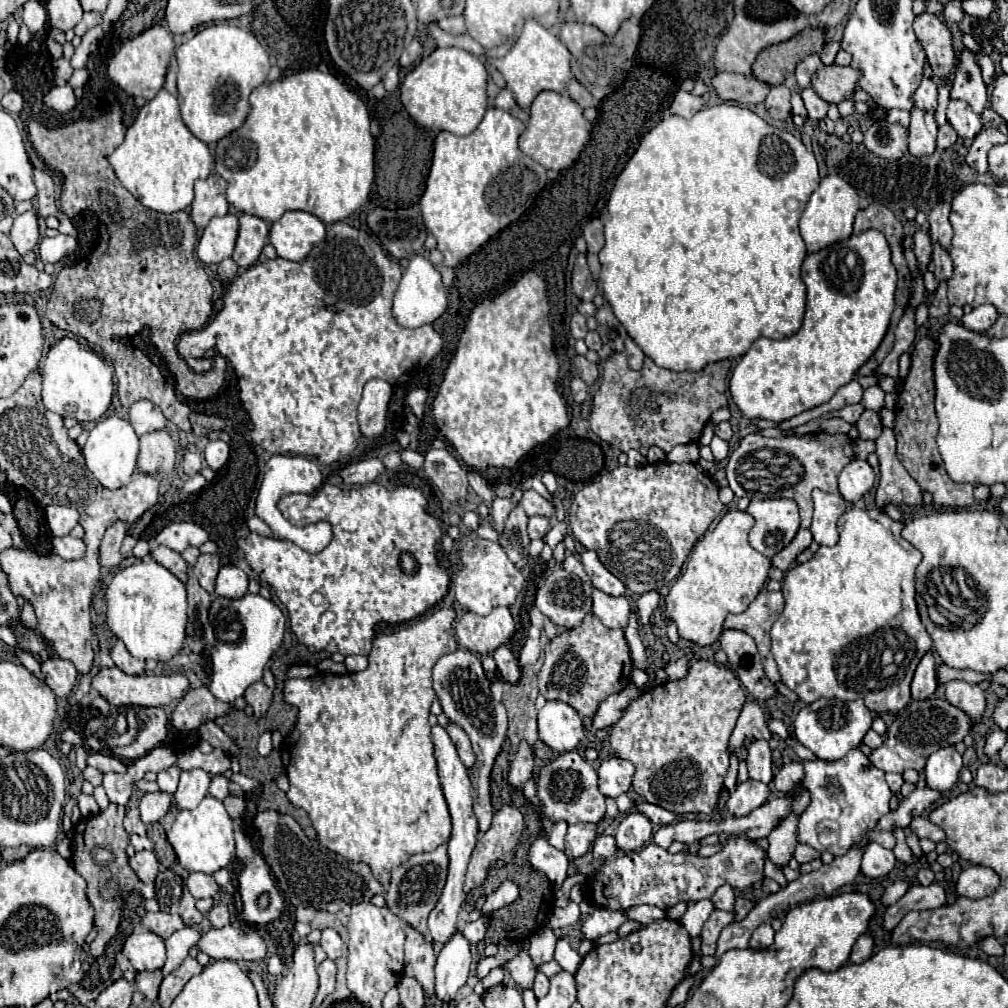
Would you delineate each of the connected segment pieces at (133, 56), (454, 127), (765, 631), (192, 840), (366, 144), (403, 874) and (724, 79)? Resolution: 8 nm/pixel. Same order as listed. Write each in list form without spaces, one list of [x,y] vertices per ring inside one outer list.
[[[156,24],[122,44],[122,48],[114,54],[114,58],[108,64],[108,76],[116,86],[120,86],[130,96],[142,96],[144,100],[152,100],[164,84],[172,54],[174,54],[172,34],[164,26]]]
[[[436,48],[430,56],[422,58],[420,64],[416,64],[404,78],[404,82],[400,84],[400,102],[406,108],[406,112],[416,120],[416,124],[434,130],[434,132],[452,132],[456,136],[466,136],[470,134],[482,120],[486,106],[488,106],[488,98],[486,98],[486,68],[484,62],[476,56],[472,56],[470,52],[462,50],[462,48]]]
[[[764,588],[748,606],[748,610],[740,614],[730,614],[724,622],[724,628],[742,630],[754,638],[758,652],[762,656],[764,672],[772,682],[778,682],[780,674],[770,652],[770,628],[782,612],[782,606],[782,592],[770,592]]]
[[[206,796],[192,810],[180,810],[166,836],[178,856],[180,866],[184,866],[188,872],[214,874],[235,859],[234,824],[224,804],[214,796]]]
[[[320,64],[318,68],[292,74],[288,78],[272,82],[270,86],[266,86],[266,84],[258,86],[258,90],[254,90],[254,94],[250,94],[250,104],[252,104],[252,110],[250,110],[244,126],[240,130],[228,134],[226,138],[222,138],[216,144],[216,172],[228,182],[226,200],[238,212],[254,214],[266,222],[276,222],[288,210],[304,210],[304,212],[310,212],[316,218],[320,218],[324,224],[332,224],[338,220],[346,220],[362,204],[368,202],[368,196],[370,196],[370,190],[374,184],[374,136],[370,132],[370,116],[368,116],[366,104],[360,100],[360,96],[343,82],[338,82],[338,78],[327,65]]]
[[[446,842],[446,844],[438,846],[432,852],[414,854],[408,862],[404,862],[398,868],[394,868],[394,872],[392,872],[390,888],[386,892],[388,908],[394,910],[394,914],[398,914],[398,918],[408,922],[416,930],[420,930],[424,936],[428,936],[428,926],[426,926],[428,914],[436,906],[436,902],[438,902],[438,898],[442,894],[442,888],[446,884],[448,862],[450,860],[448,860],[448,842]]]
[[[716,74],[712,78],[712,90],[716,96],[724,102],[736,102],[736,104],[758,104],[764,102],[770,86],[764,82],[758,82],[756,78],[748,78],[742,74]]]

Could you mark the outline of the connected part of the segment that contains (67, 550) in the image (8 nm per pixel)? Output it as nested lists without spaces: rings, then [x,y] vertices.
[[[56,536],[52,538],[52,546],[54,546],[54,554],[58,554],[64,560],[76,560],[86,550],[84,542],[72,536]]]

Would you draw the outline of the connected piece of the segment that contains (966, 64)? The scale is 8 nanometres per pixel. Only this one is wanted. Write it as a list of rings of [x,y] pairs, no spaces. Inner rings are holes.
[[[966,46],[958,54],[950,96],[966,100],[976,114],[982,114],[982,110],[988,104],[988,96],[986,96],[986,86],[982,82],[980,64],[976,60],[976,54],[970,48],[966,48]]]

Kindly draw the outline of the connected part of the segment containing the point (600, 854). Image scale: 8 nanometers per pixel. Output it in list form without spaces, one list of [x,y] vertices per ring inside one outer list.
[[[600,834],[594,842],[594,848],[592,848],[592,854],[594,854],[594,860],[598,862],[604,862],[608,860],[610,856],[614,856],[618,852],[618,846],[614,842],[614,836],[608,836],[608,834]]]

